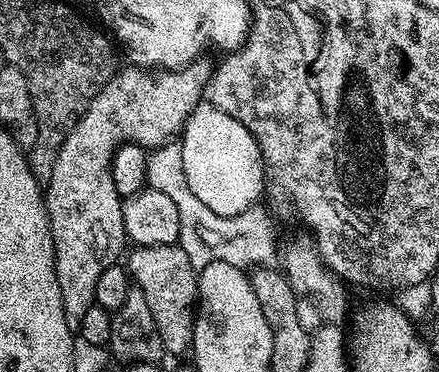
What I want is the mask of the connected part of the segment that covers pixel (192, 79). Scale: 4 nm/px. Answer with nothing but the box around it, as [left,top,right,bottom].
[43,60,211,328]

